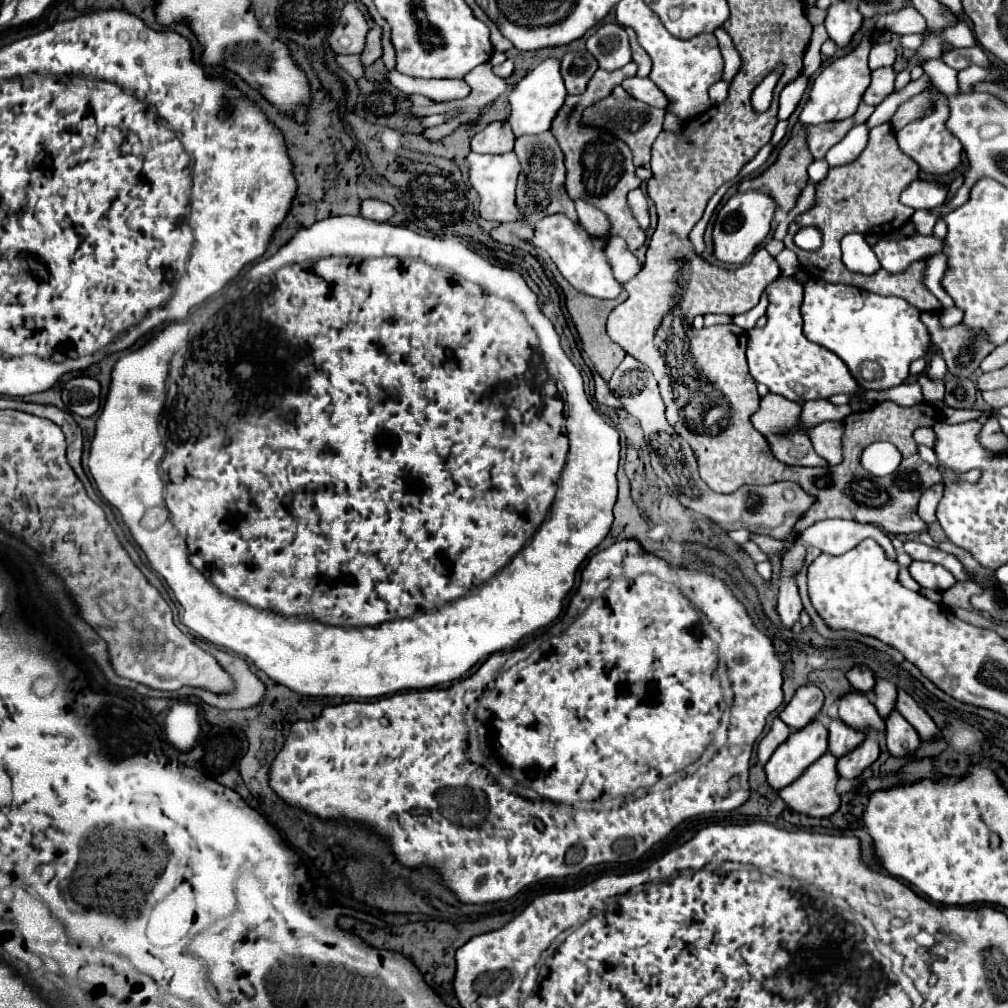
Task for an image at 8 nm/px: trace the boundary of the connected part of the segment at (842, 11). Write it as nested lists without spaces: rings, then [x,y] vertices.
[[[837,1],[837,3],[831,3],[831,7],[827,9],[825,27],[829,37],[839,47],[845,47],[849,45],[855,31],[861,27],[861,21],[863,21],[863,15],[859,13],[859,9],[855,9],[855,5],[851,5],[849,1]]]

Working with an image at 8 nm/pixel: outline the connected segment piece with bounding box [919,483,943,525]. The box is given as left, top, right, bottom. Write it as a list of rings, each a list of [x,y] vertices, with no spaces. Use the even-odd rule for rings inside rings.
[[[937,483],[937,485],[933,485],[931,489],[927,489],[925,493],[923,493],[923,497],[921,497],[921,517],[931,525],[933,521],[937,521],[937,517],[935,517],[935,511],[937,511],[937,505],[939,505],[939,501],[941,501],[941,497],[943,497],[943,485],[941,483]]]

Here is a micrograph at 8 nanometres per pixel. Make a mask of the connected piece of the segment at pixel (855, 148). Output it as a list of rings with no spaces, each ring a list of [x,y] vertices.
[[[865,123],[863,125],[855,125],[851,129],[851,133],[847,133],[843,137],[843,141],[839,141],[825,155],[825,161],[829,163],[829,167],[841,167],[841,165],[847,165],[847,163],[855,161],[859,157],[859,153],[863,151],[863,147],[867,145],[867,137],[869,137],[867,125]]]

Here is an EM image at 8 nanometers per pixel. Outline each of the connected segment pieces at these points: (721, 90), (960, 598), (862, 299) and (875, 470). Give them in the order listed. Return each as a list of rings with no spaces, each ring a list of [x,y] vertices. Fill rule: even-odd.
[[[725,79],[717,81],[717,83],[709,89],[709,97],[711,97],[713,105],[719,105],[719,103],[725,101],[725,97],[727,97],[727,89],[729,89],[729,83],[727,83]]]
[[[965,581],[965,583],[955,583],[949,591],[945,591],[943,593],[943,601],[945,601],[945,605],[949,607],[949,605],[957,605],[957,607],[963,607],[963,609],[973,609],[971,607],[971,603],[969,603],[969,599],[971,599],[971,595],[975,595],[975,593],[981,593],[983,591],[983,587],[981,585],[977,585],[977,583],[973,583],[973,581]]]
[[[811,277],[805,283],[801,315],[805,321],[805,337],[829,351],[835,351],[863,389],[889,389],[905,383],[911,363],[929,355],[933,347],[931,335],[921,321],[921,311],[915,305],[899,297],[867,293],[855,285],[829,283]],[[867,359],[877,361],[883,367],[881,379],[865,381],[861,377],[859,365]]]
[[[871,443],[861,457],[863,467],[873,475],[889,475],[901,463],[901,453],[893,443]]]

